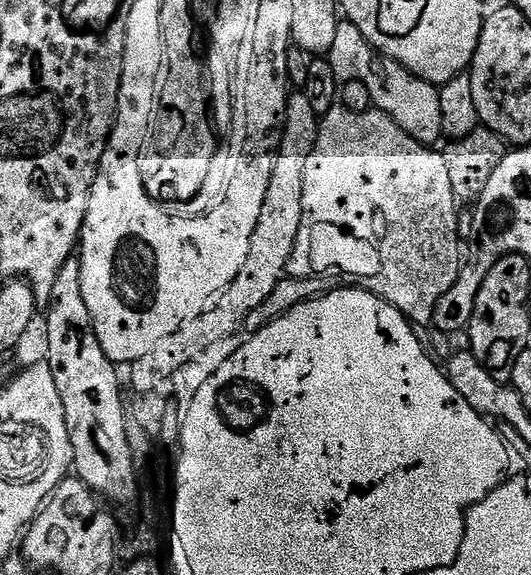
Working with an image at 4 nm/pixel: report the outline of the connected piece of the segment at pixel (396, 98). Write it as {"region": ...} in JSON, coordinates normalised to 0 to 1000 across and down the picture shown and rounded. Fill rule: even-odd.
{"region":[[[640,37],[637,56],[629,56],[629,77],[614,103],[627,118],[635,144],[674,139],[689,146],[702,186],[736,202],[742,216],[750,216],[750,223],[757,223],[757,230],[770,233],[780,245],[797,254],[819,256],[821,245],[831,243],[834,223],[827,155],[812,143],[782,136],[740,101],[727,101],[714,87],[706,87],[682,63],[682,56],[674,56],[665,38]]]}

